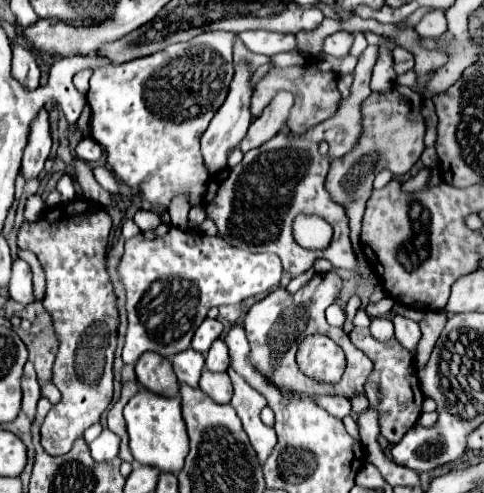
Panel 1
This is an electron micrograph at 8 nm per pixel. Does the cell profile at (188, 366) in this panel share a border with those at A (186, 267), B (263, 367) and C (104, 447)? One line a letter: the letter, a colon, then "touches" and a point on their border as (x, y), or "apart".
A: touches (180, 352)
B: apart
C: apart

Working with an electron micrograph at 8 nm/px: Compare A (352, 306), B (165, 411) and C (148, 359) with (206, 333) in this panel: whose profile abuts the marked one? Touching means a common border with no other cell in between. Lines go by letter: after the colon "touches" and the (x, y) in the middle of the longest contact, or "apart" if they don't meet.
A: apart
B: apart
C: apart

